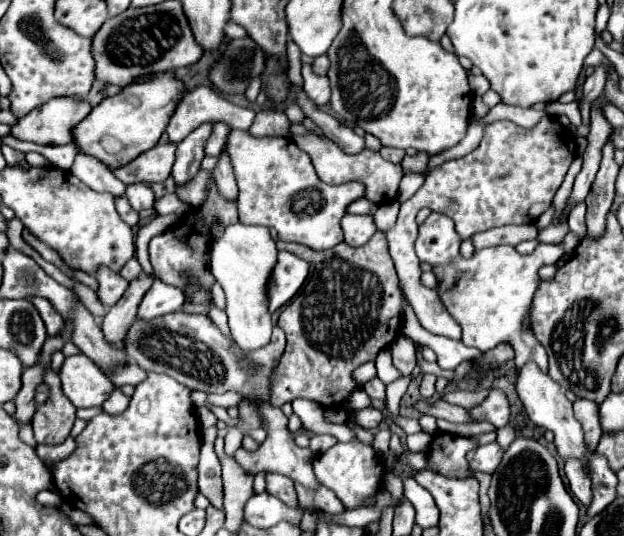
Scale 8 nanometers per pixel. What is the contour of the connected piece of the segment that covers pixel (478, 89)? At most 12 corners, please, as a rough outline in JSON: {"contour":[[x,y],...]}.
{"contour":[[467,74],[470,88],[475,95],[483,96],[490,83],[483,75]]}

